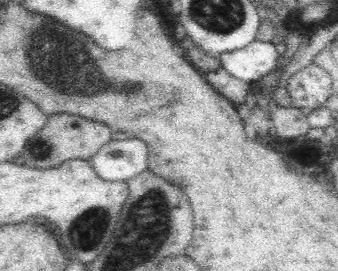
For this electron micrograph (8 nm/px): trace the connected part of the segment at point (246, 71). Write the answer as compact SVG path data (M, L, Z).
M255 40L237 50L220 54L222 68L243 82L251 83L271 72L278 60L277 49L271 41Z

